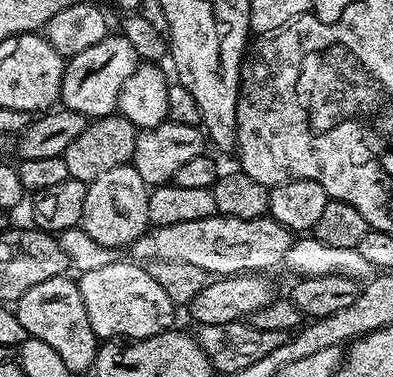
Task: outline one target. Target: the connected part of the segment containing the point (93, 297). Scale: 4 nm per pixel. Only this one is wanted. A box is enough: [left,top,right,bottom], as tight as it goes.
[77,258,176,342]

